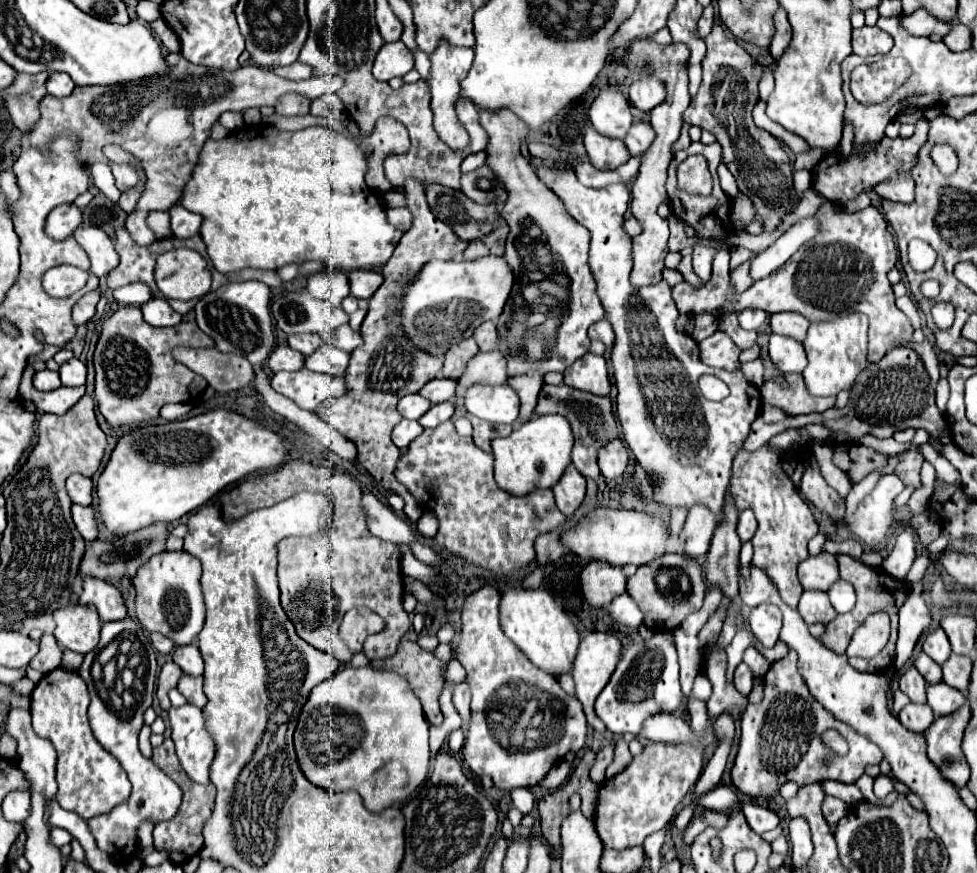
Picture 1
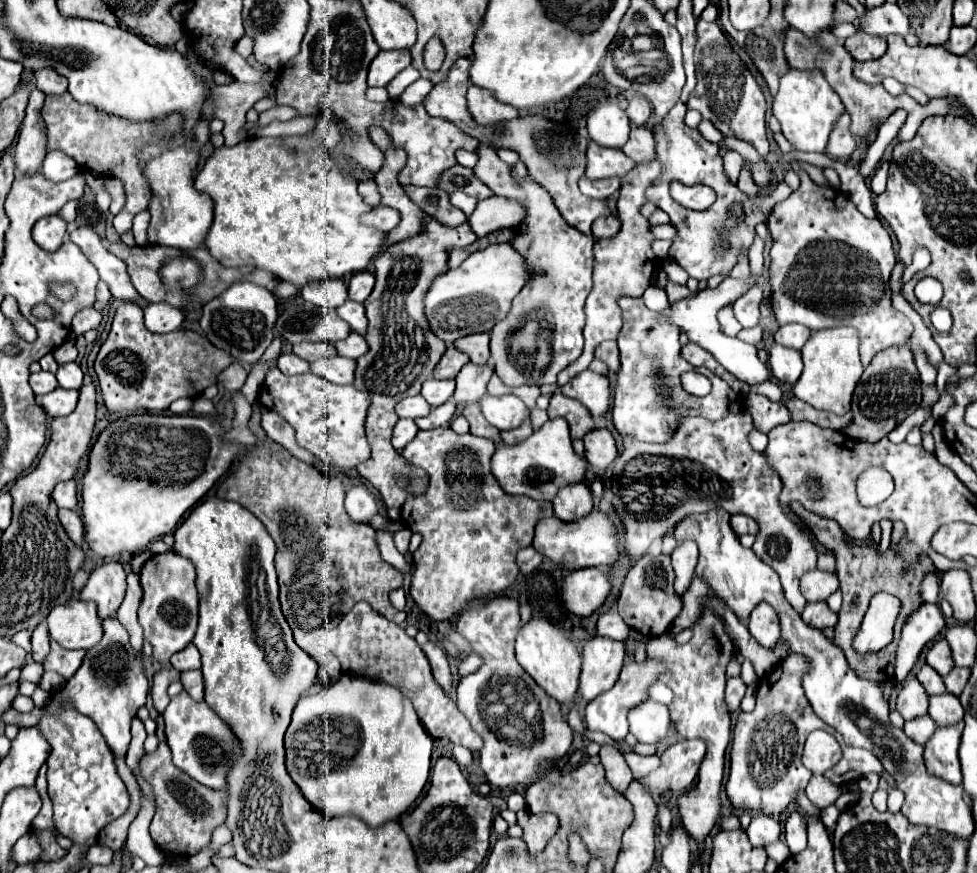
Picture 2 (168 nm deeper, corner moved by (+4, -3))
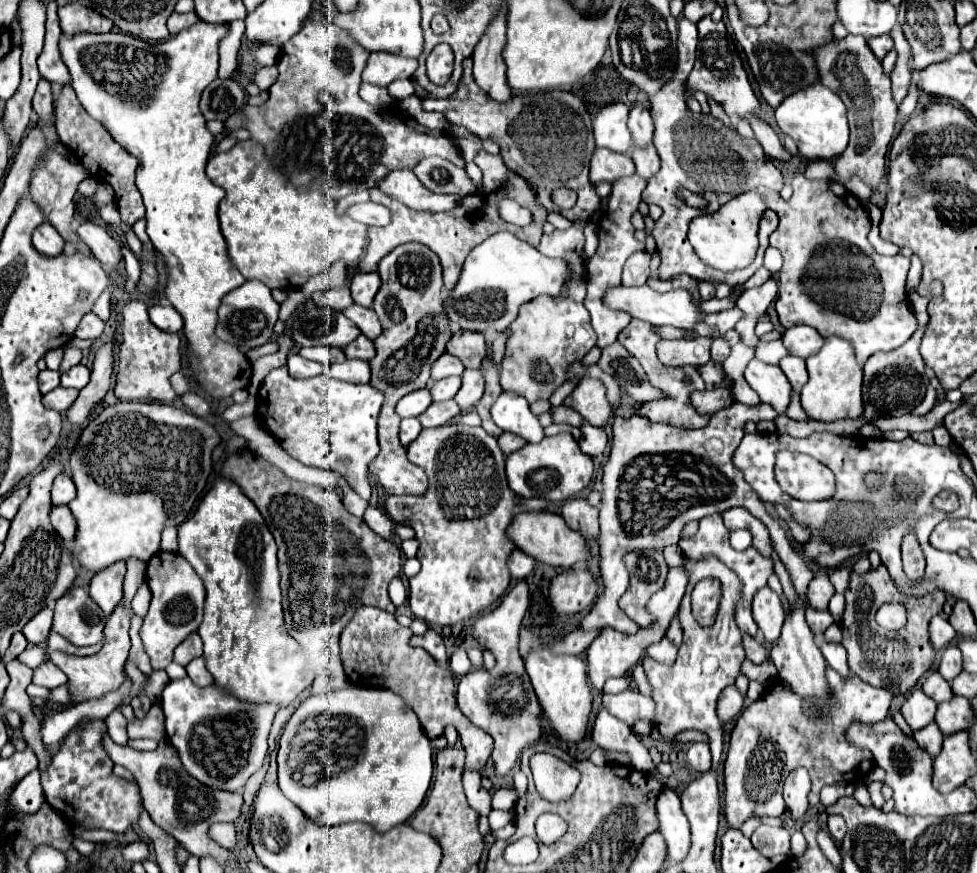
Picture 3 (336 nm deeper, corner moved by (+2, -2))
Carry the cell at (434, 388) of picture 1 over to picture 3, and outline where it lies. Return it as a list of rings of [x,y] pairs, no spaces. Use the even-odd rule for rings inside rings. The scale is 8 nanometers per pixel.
[[[443,378],[439,382],[429,384],[429,392],[431,392],[433,402],[451,400],[459,388],[461,388],[461,378]]]

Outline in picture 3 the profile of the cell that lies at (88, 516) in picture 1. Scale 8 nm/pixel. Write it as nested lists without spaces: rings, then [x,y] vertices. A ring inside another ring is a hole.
[[[53,506],[51,508],[51,524],[65,542],[71,542],[75,538],[77,524],[75,524],[75,518],[71,516],[69,506]]]

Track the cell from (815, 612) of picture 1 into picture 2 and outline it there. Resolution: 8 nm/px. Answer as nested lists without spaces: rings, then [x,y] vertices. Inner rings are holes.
[[[825,601],[821,603],[807,603],[805,611],[801,613],[803,621],[815,629],[825,629],[825,627],[835,627],[837,615],[827,607]]]

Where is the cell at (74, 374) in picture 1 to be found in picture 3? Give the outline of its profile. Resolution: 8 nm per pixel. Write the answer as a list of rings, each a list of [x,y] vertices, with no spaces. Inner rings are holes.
[[[77,364],[71,370],[61,374],[61,386],[65,386],[65,388],[81,390],[87,386],[87,382],[89,382],[89,368],[83,364]]]

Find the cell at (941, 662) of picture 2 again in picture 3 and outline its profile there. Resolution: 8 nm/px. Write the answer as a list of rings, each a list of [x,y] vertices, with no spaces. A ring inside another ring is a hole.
[[[949,644],[947,650],[943,650],[941,662],[939,662],[939,674],[951,682],[959,672],[961,672],[961,652],[955,644]]]

